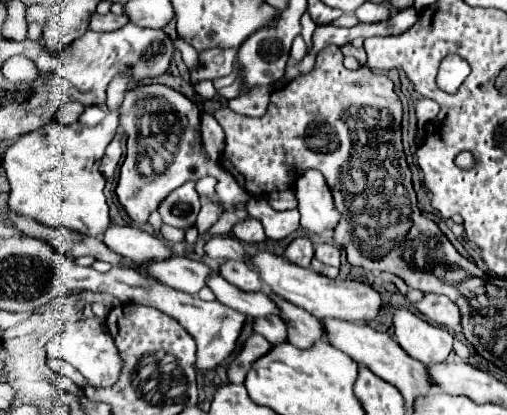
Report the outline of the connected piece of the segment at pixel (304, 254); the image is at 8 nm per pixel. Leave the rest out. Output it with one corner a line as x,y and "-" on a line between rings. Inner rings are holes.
297,237
287,245
283,257
299,267
309,267
313,259
313,243
307,237

